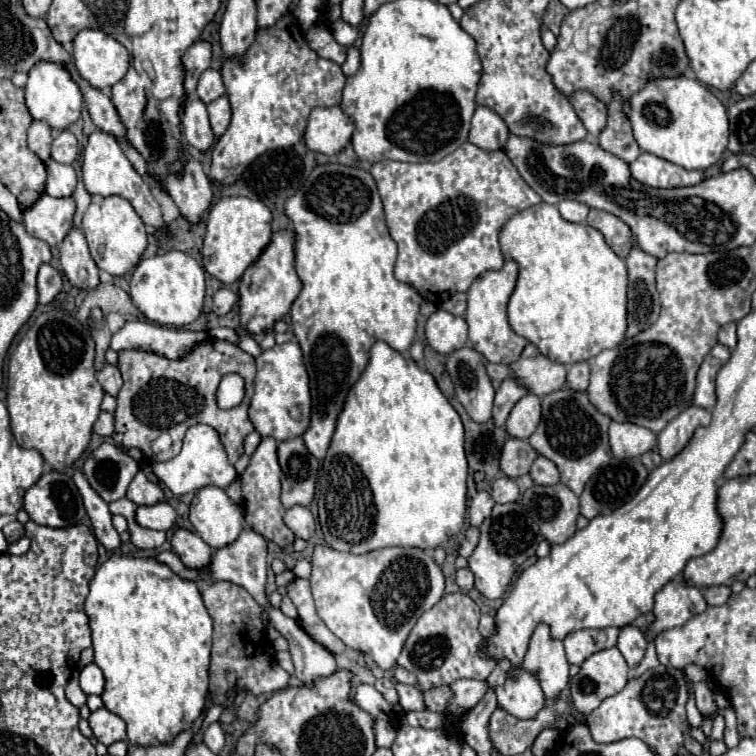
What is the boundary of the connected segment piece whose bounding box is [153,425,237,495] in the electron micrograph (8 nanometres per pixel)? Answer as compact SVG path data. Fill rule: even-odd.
M209 425L189 427L187 433L185 433L183 447L181 447L179 455L175 455L173 459L163 461L163 463L153 463L153 473L175 495L185 495L185 493L197 491L197 489L201 489L205 485L217 485L217 487L225 489L237 477L233 465L227 459L227 453L225 453L225 449L221 445L221 439L219 439L217 431L213 427L209 427Z

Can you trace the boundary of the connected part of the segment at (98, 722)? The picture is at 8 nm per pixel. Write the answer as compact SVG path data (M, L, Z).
M105 707L91 713L89 725L91 725L93 735L97 737L97 741L103 743L103 745L111 745L115 741L125 741L127 739L125 721L121 717L117 717L115 713L111 713L109 709L105 709Z

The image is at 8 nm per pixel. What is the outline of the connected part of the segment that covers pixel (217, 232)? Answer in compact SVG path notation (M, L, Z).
M221 197L211 205L203 241L203 265L221 283L235 283L271 241L271 211L249 197Z

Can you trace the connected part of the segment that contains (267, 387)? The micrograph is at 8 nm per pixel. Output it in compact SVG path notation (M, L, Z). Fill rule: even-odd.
M287 341L263 351L257 357L255 375L255 395L251 399L249 417L261 435L273 435L275 441L285 441L289 437L299 437L309 427L311 397L309 397L309 377L303 363L301 347L297 341Z

